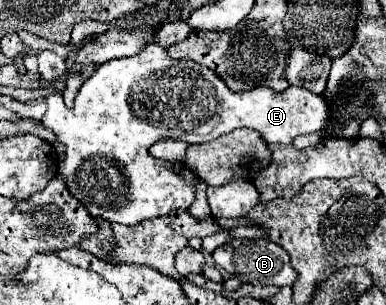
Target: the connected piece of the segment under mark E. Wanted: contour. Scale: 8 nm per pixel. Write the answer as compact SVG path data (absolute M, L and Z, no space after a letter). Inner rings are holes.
M146 43L134 57L100 65L96 73L80 87L72 109L65 107L60 93L48 93L46 103L48 111L42 117L42 123L56 133L60 143L66 145L64 161L60 165L60 175L66 179L66 189L92 217L122 225L136 225L144 219L168 215L174 209L188 209L196 199L194 187L199 179L185 164L173 164L156 159L150 153L138 153L148 151L148 147L156 141L182 139L186 143L206 143L238 127L248 127L260 131L270 145L288 145L298 135L328 127L334 117L330 101L324 95L314 95L302 87L288 87L282 93L268 87L254 87L244 93L234 93L212 69L194 61L176 61L158 43Z

